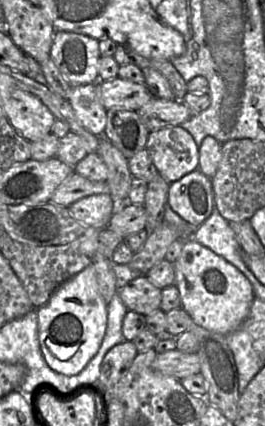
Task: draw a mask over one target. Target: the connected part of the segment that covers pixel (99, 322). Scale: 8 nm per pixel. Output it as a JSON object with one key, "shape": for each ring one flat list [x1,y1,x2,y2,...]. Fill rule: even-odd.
{"shape":[[91,264,59,286,47,303,37,309,39,344,47,364,63,375,81,372,98,352,108,317,108,304,100,294]]}

